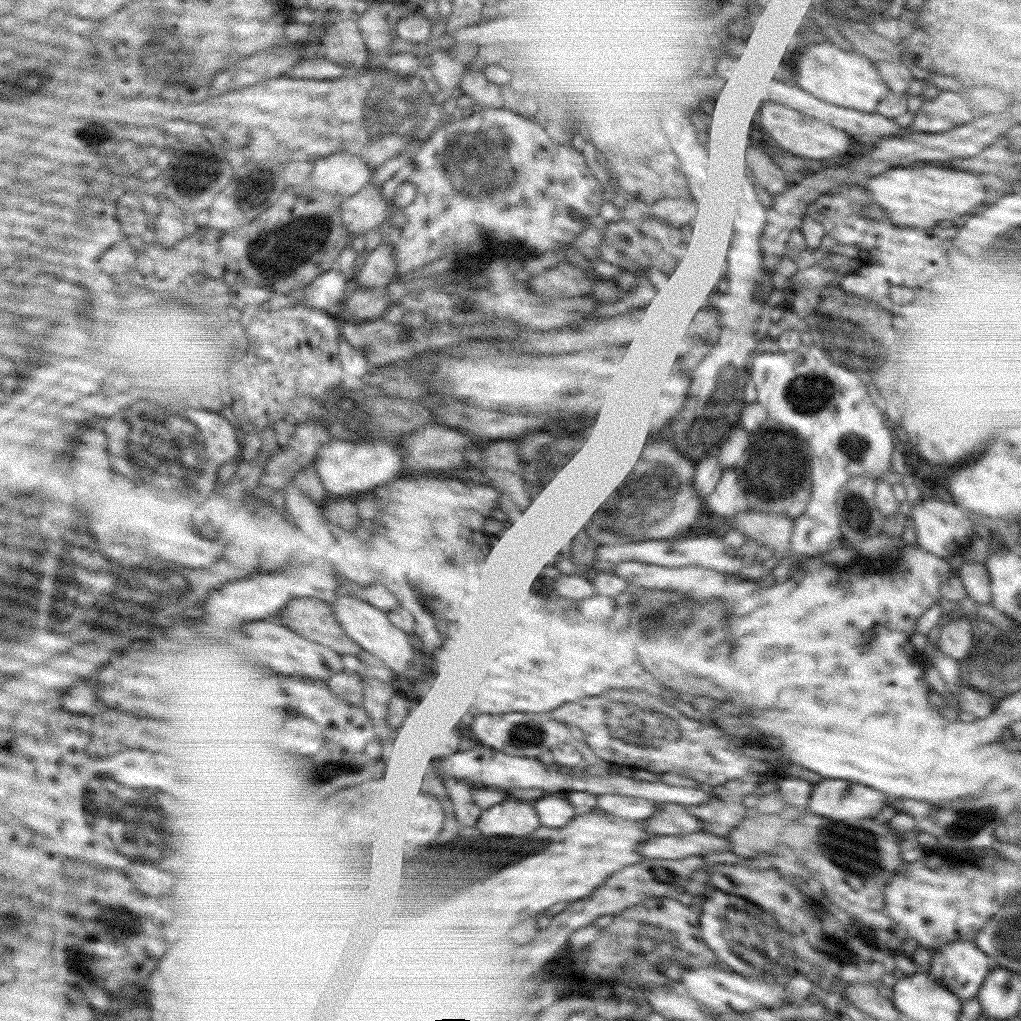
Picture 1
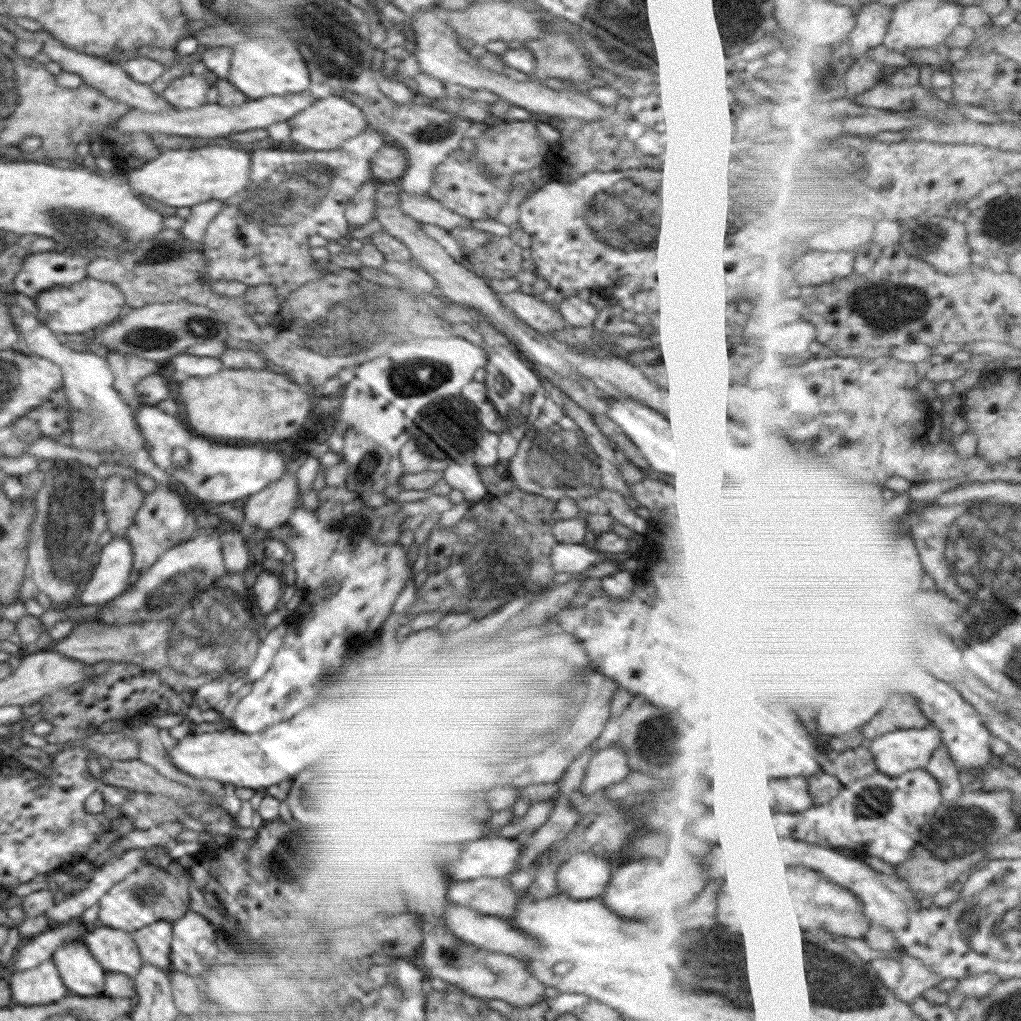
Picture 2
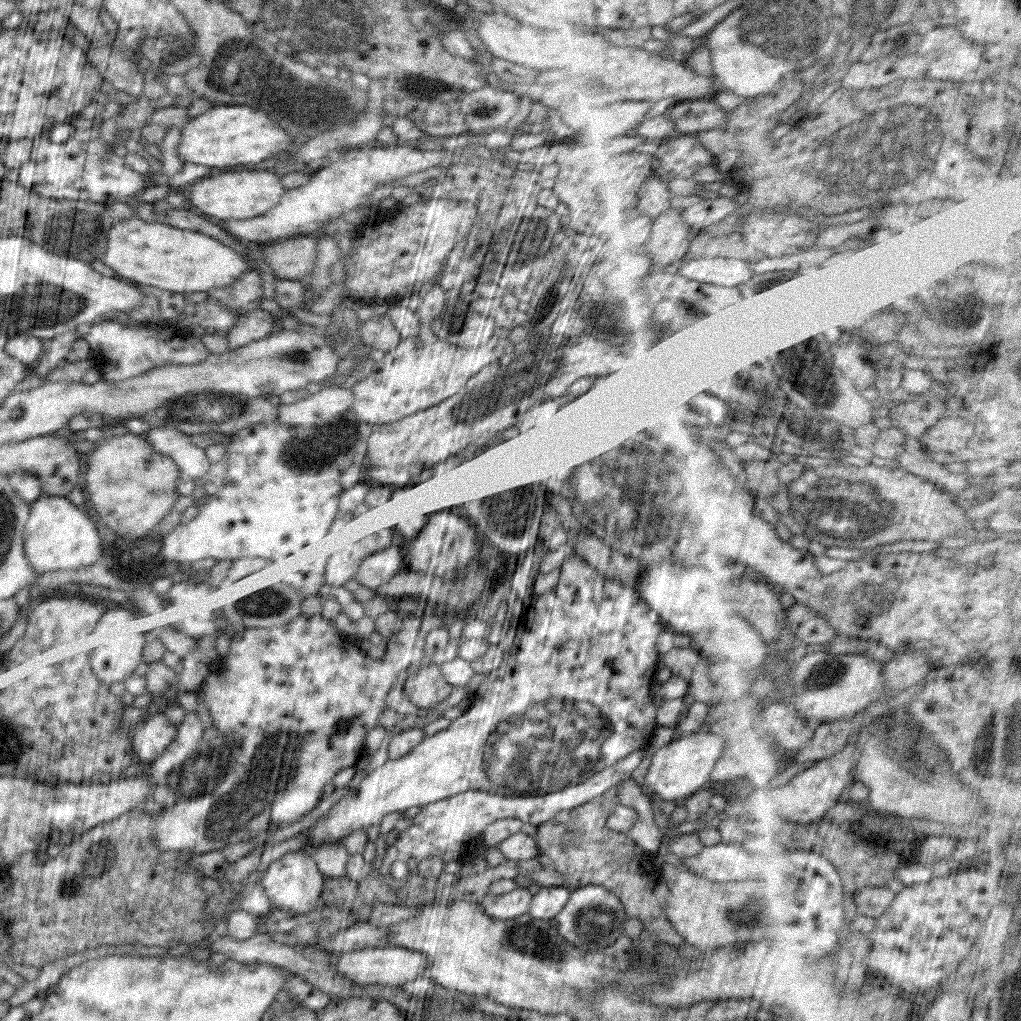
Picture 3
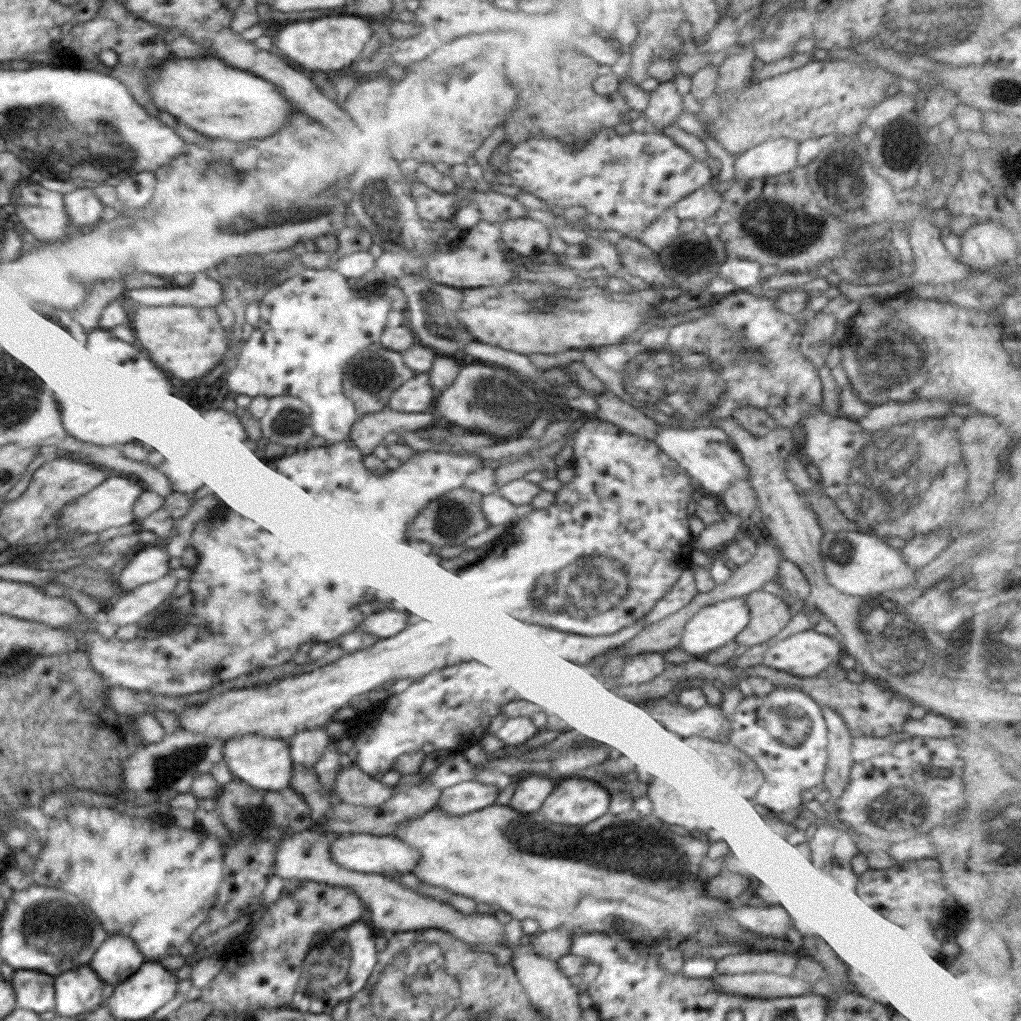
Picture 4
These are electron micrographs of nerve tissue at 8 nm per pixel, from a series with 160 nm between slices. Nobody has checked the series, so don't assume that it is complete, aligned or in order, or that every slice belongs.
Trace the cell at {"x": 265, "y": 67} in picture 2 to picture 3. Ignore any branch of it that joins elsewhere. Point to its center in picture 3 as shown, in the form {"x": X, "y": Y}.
{"x": 231, "y": 136}

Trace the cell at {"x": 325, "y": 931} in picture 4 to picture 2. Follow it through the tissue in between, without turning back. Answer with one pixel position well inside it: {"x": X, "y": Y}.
{"x": 398, "y": 937}

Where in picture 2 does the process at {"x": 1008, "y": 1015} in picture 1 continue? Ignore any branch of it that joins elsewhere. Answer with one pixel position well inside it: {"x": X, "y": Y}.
{"x": 152, "y": 942}

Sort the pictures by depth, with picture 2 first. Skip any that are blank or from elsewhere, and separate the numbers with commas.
2, 1, 4, 3

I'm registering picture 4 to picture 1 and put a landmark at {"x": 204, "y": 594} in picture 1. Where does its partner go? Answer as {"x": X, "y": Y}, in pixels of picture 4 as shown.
{"x": 846, "y": 620}

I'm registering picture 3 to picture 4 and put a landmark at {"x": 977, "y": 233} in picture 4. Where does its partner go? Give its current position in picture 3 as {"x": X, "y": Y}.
{"x": 941, "y": 429}

